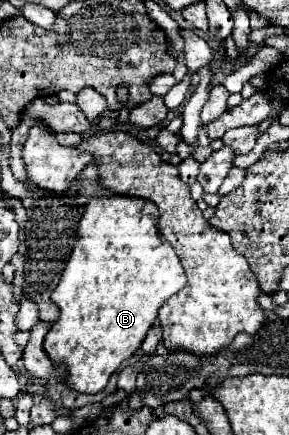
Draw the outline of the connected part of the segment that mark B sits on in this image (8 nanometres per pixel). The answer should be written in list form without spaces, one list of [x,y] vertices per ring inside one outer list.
[[[108,195],[108,197],[92,197],[86,205],[84,217],[79,221],[78,236],[74,246],[74,251],[68,259],[68,265],[60,277],[60,283],[56,285],[56,289],[52,291],[52,301],[58,305],[60,309],[60,319],[50,327],[46,339],[44,339],[44,349],[48,353],[48,357],[54,363],[64,363],[68,369],[68,377],[66,383],[68,387],[80,391],[80,393],[98,393],[108,385],[110,375],[126,361],[134,355],[134,351],[142,345],[148,329],[154,325],[156,317],[158,317],[158,309],[162,307],[164,301],[168,301],[172,295],[176,295],[180,289],[186,287],[186,273],[184,267],[178,259],[178,255],[174,253],[172,245],[168,245],[168,241],[164,241],[160,229],[158,229],[158,209],[154,203],[150,203],[148,199],[140,199],[140,197],[128,197],[128,195]]]

